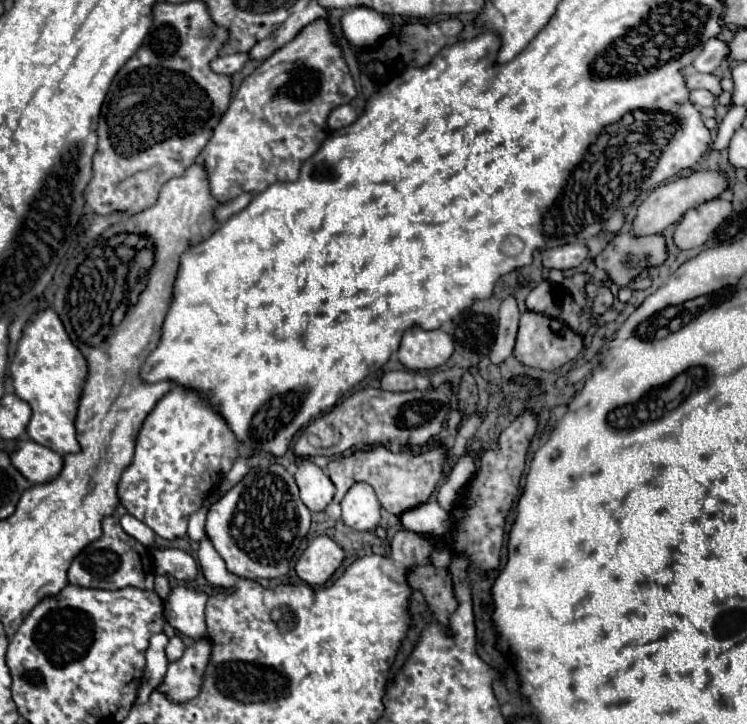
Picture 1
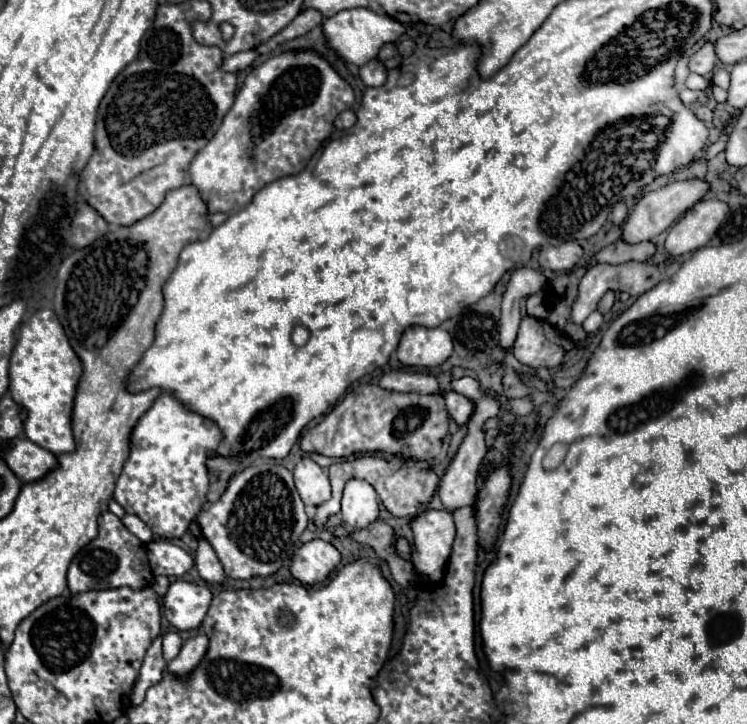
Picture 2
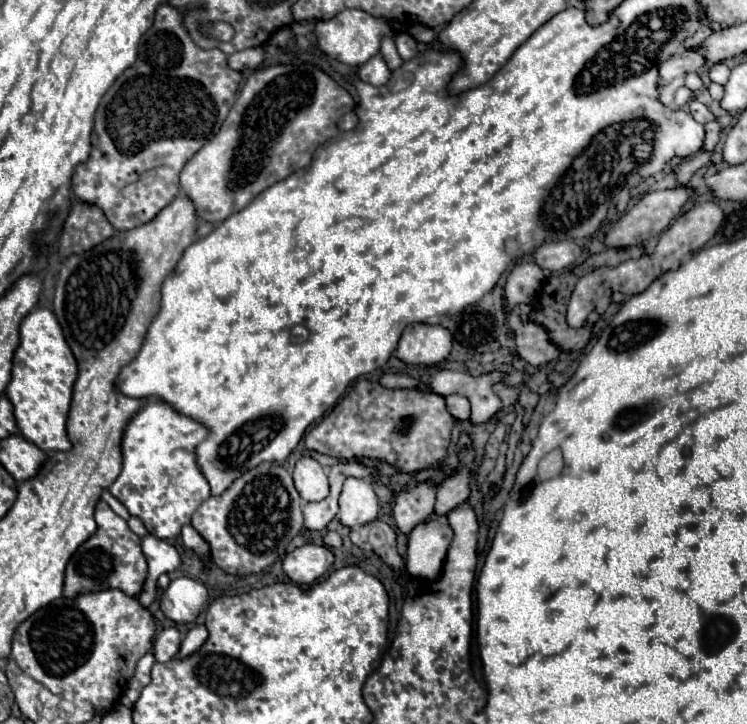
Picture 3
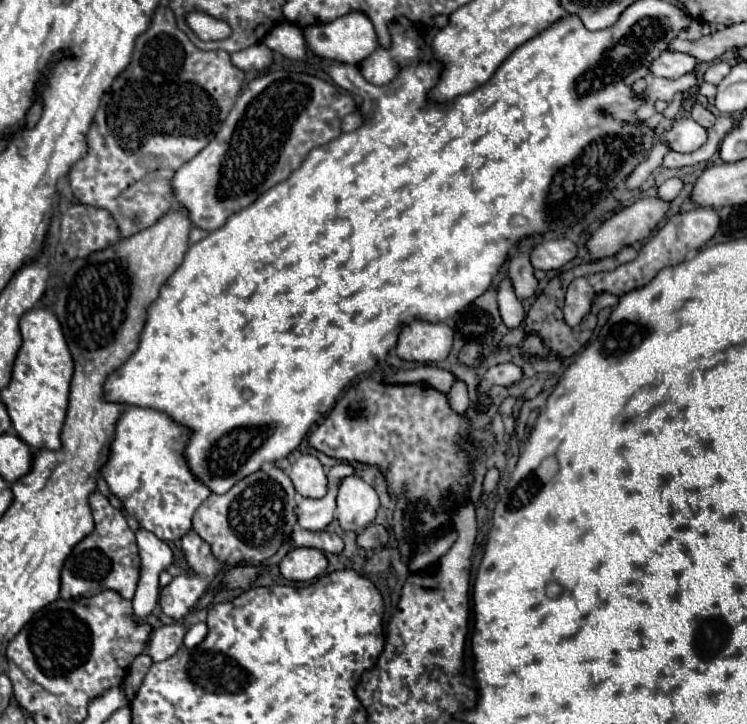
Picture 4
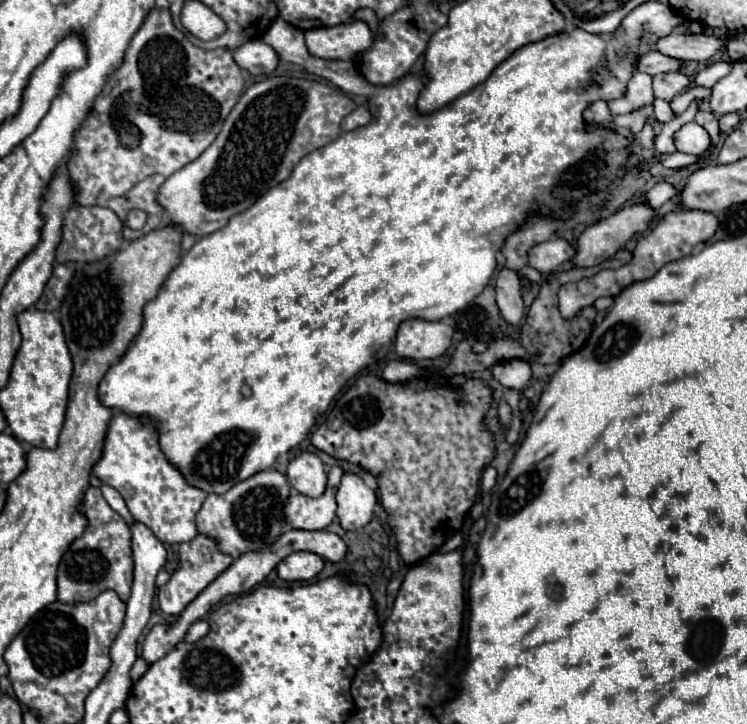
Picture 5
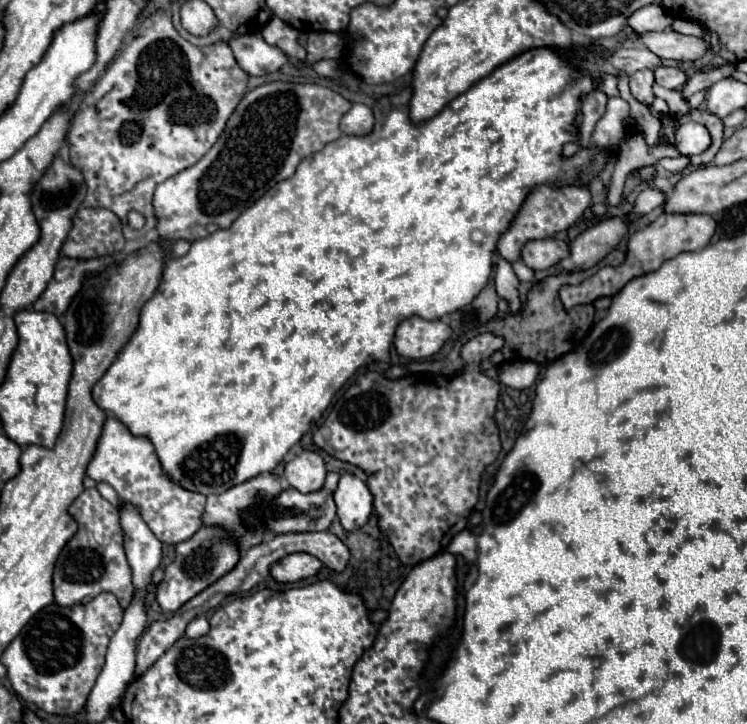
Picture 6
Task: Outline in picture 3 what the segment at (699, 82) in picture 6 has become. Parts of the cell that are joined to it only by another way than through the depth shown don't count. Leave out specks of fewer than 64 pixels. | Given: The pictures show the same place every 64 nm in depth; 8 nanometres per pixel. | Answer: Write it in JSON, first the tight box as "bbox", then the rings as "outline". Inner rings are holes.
{"bbox":[708,62,730,86],"outline":[[[718,62],[718,64],[714,64],[714,66],[708,70],[708,76],[710,76],[712,82],[724,86],[726,80],[728,80],[728,76],[730,76],[730,68],[728,68],[724,62]]]}

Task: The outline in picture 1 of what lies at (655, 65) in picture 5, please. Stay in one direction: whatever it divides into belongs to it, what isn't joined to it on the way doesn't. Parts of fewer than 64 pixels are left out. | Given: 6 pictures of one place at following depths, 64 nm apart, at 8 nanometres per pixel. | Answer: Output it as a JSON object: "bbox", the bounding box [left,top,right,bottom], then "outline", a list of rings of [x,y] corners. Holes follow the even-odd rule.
{"bbox":[692,38,728,72],"outline":[[[710,38],[702,46],[702,52],[692,60],[692,68],[696,72],[716,72],[718,64],[726,58],[726,54],[728,54],[728,46],[718,38]]]}

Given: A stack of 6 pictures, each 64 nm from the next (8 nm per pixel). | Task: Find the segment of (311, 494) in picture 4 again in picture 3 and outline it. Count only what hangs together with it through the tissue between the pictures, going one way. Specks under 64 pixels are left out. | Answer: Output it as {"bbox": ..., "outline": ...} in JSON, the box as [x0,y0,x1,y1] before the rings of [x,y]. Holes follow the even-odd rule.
{"bbox":[292,456,328,502],"outline":[[[302,456],[292,472],[294,486],[304,502],[318,502],[328,496],[328,478],[324,468],[310,456]]]}

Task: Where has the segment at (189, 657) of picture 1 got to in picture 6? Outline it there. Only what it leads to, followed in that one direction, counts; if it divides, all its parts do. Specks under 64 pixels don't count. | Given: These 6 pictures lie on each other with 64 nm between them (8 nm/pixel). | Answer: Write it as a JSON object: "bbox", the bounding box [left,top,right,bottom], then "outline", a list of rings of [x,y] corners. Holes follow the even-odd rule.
{"bbox":[186,614,208,638],"outline":[[[200,614],[186,626],[186,636],[198,638],[198,636],[204,636],[204,634],[208,634],[208,618],[204,614]]]}

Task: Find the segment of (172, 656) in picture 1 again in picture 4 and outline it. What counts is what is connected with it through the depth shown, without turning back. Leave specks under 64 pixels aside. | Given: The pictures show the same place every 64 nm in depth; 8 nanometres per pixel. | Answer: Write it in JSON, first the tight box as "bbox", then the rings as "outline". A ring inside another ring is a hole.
{"bbox":[146,622,186,662],"outline":[[[180,622],[152,630],[148,644],[146,644],[146,652],[152,658],[152,662],[162,662],[170,658],[172,654],[176,654],[182,646],[184,634],[186,634],[186,628]]]}

